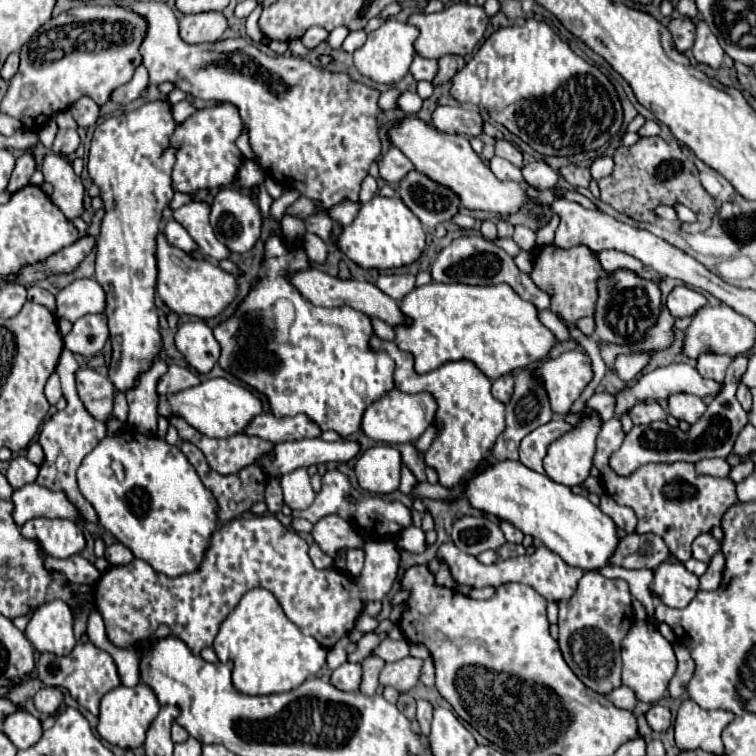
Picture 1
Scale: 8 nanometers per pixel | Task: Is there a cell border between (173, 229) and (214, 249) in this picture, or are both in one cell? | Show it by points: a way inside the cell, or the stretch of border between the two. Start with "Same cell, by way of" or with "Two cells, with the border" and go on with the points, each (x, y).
Two cells, with the border (173, 218), (184, 226), (188, 234), (193, 238), (193, 241), (196, 241), (196, 244), (200, 247), (200, 251)

